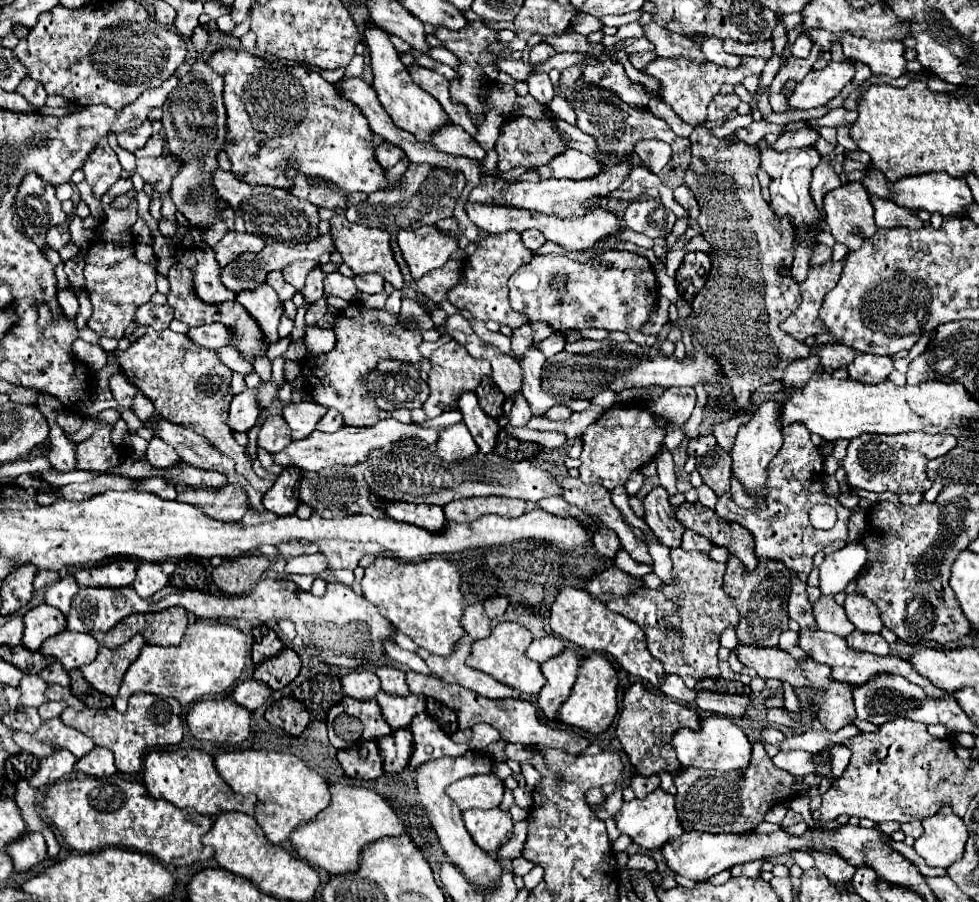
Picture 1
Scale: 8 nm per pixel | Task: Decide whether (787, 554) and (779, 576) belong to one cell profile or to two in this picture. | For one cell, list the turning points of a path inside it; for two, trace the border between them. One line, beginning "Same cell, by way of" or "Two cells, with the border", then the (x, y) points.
Two cells, with the border (759, 559), (777, 561), (777, 563), (784, 564), (784, 566), (788, 568), (788, 570), (790, 571), (791, 578), (787, 605), (789, 618)

